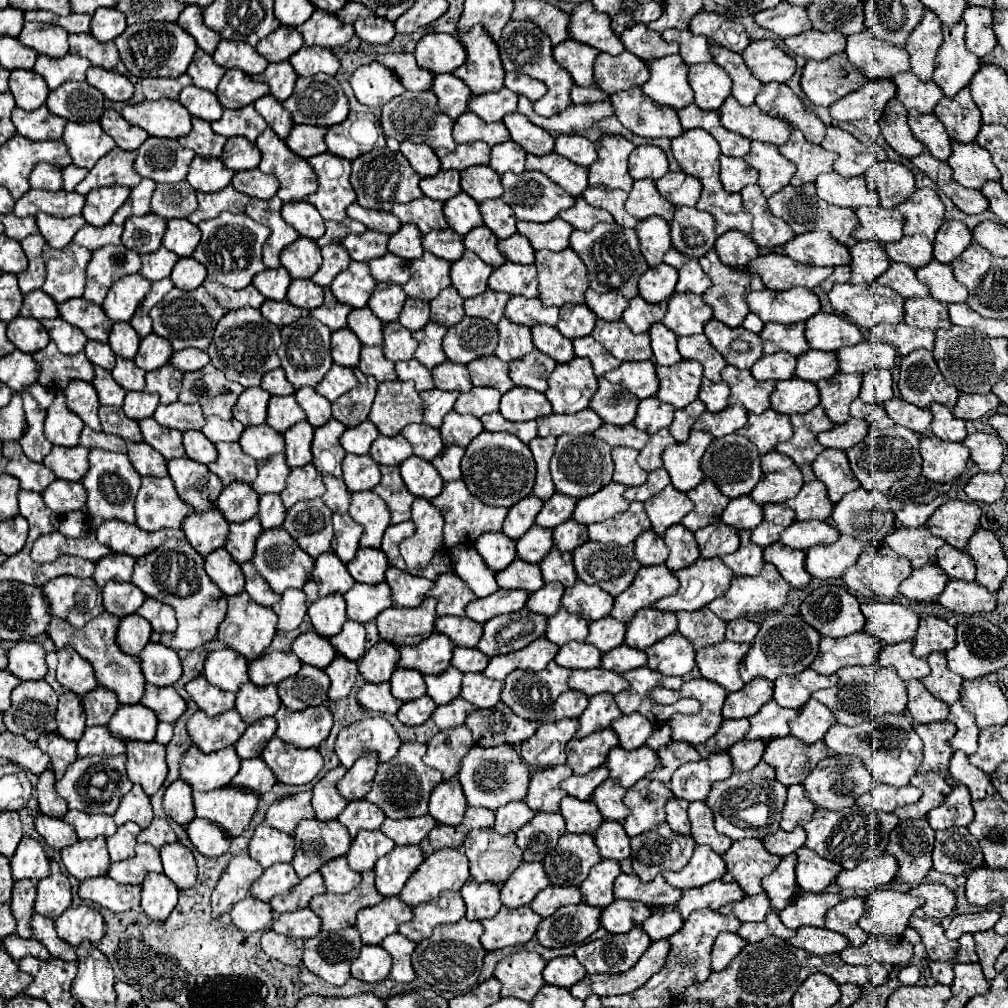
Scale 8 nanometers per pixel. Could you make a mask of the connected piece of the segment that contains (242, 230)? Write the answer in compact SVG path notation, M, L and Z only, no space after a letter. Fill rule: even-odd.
M222 212L214 220L200 222L198 228L202 232L202 240L196 246L192 258L206 266L210 282L218 282L222 286L242 290L252 282L252 278L260 270L266 270L266 266L262 262L262 244L270 236L270 230L266 226L254 222L246 214Z

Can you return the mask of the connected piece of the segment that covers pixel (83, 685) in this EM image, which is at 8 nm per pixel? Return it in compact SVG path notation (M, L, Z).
M72 646L56 650L56 654L58 654L56 678L66 690L72 690L78 696L84 696L86 692L98 686L90 662L84 660Z

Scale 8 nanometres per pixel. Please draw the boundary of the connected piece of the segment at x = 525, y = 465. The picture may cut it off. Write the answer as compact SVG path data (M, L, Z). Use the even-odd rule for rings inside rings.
M482 432L466 448L462 474L468 490L488 506L514 506L532 492L536 478L534 456L518 436L508 432Z

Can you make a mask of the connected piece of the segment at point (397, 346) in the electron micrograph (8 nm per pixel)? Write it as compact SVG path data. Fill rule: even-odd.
M388 322L384 324L384 354L388 360L410 360L416 350L416 340L412 338L412 332L404 328L400 322Z

